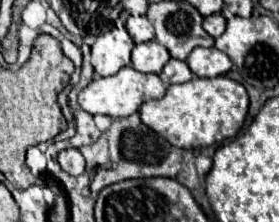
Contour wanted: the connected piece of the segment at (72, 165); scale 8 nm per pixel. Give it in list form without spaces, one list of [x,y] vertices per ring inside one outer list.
[[[78,149],[60,151],[58,163],[70,175],[80,175],[80,173],[84,173],[84,167],[86,167],[86,161],[84,161],[84,157],[82,157],[82,153]]]

